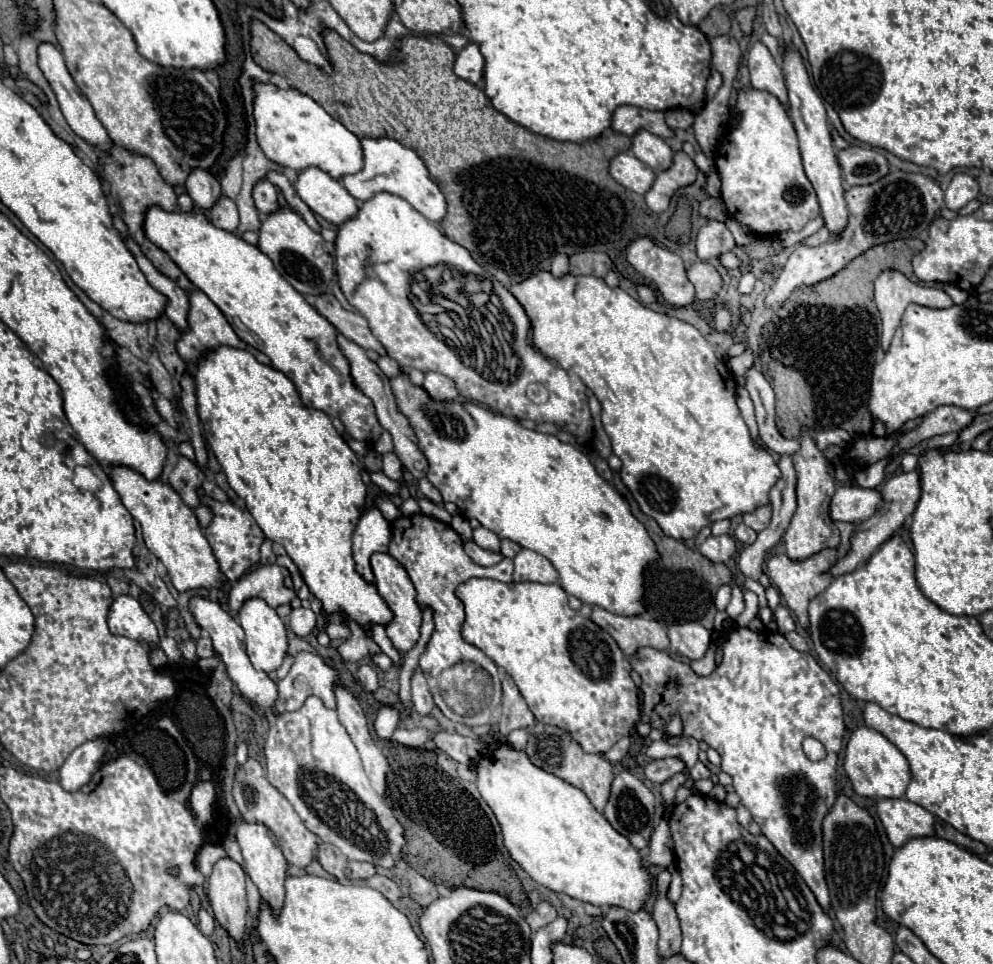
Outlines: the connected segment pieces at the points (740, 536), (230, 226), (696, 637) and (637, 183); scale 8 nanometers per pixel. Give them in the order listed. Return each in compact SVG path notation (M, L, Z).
M740 523L740 525L736 527L734 535L736 535L736 539L738 539L740 543L744 543L744 545L750 545L750 543L756 541L756 531L750 529L750 527L746 527L744 523Z
M222 197L210 211L210 221L212 225L216 225L218 229L226 229L226 231L236 231L238 227L238 209L236 203L228 197Z
M700 623L672 625L668 629L668 637L670 637L668 651L684 655L688 659L702 659L712 641L710 631L704 629Z
M630 151L620 153L610 161L610 175L626 189L640 195L650 191L650 185L654 183L656 177L656 173L648 165L638 161Z

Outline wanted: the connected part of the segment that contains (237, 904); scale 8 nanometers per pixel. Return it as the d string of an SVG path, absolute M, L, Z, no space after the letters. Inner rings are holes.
M220 859L214 865L212 875L208 877L208 897L216 921L222 929L244 947L246 941L246 921L248 921L248 903L244 887L244 871L232 859Z

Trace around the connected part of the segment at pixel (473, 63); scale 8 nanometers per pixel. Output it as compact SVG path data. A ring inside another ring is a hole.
M476 43L466 45L464 49L458 51L456 63L454 63L454 73L470 83L482 83L482 73L484 73L484 57L478 49Z

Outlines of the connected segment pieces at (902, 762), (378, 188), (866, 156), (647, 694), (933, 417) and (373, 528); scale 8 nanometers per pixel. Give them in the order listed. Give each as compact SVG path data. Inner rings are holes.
M858 727L848 741L846 757L844 757L844 771L852 781L852 787L858 795L884 799L884 797L904 797L906 787L912 779L908 759L898 751L894 743L890 743L884 735L870 727Z
M362 139L364 149L364 169L356 175L342 177L342 185L348 189L352 197L358 201L368 201L376 193L392 193L402 199L406 199L416 211L420 211L426 219L440 223L446 215L446 199L438 185L430 179L430 173L424 165L424 161L408 147L400 145L394 139Z
M848 147L840 151L838 163L848 185L870 185L890 173L888 159L882 153L866 147Z
M736 625L728 627L726 629L726 641L722 645L724 649L724 661L720 667L714 669L714 673L710 677L698 677L690 665L686 663L680 663L680 661L674 661L668 653L664 651L656 651L656 649L640 649L636 657L630 659L632 663L632 669L642 677L642 703L644 703L644 713L642 713L642 721L650 721L652 727L656 729L662 729L672 715L680 715L682 721L684 721L684 735L692 735L696 737L698 741L706 741L710 747L714 747L720 757L722 757L722 771L728 773L732 779L734 779L734 791L738 793L742 805L752 813L754 821L760 825L762 833L770 839L770 843L794 865L794 869L800 873L800 877L806 881L806 885L812 889L812 893L816 895L818 903L822 909L830 909L830 895L828 895L828 885L824 881L824 857L822 857L822 819L824 815L828 813L828 805L826 801L834 801L836 799L836 765L838 765L838 753L842 749L842 737L844 737L844 721L842 721L842 705L840 705L840 691L836 687L836 683L832 681L832 677L818 665L818 661L810 655L810 653L800 653L796 651L782 635L774 633L774 643L770 641L770 633L768 631L750 631L748 627L746 629L740 629ZM804 737L814 737L818 739L826 751L828 751L828 757L824 761L810 761L804 751L802 751L802 739Z
M938 407L934 411L930 411L924 421L912 429L912 431L904 431L900 433L898 437L898 445L894 447L894 453L892 457L900 451L900 449L908 449L908 447L914 447L916 443L928 439L928 437L934 437L934 435L944 435L944 433L958 433L962 431L966 425L972 423L974 419L974 411L966 411L962 407Z
M372 505L372 509L360 517L352 541L354 541L356 571L366 581L372 583L374 575L372 575L372 567L370 567L370 555L376 551L386 553L388 543L390 543L390 523L382 517L382 513L376 505Z

